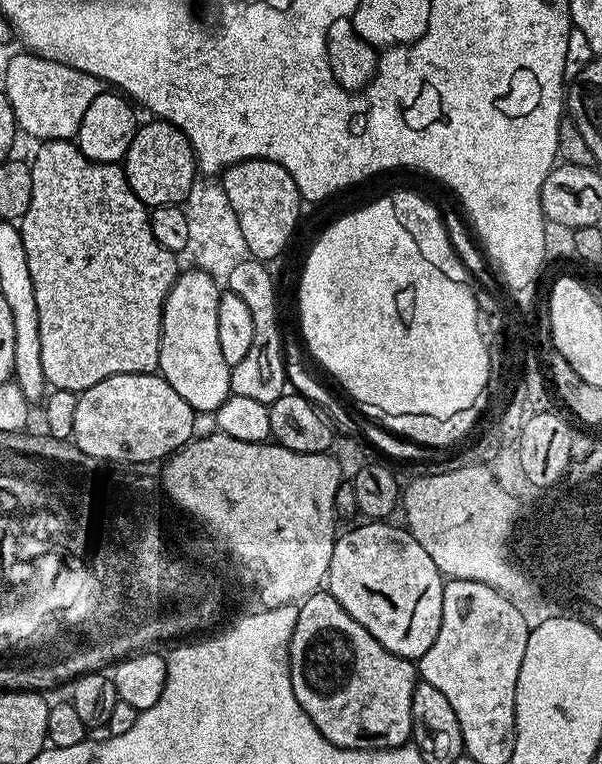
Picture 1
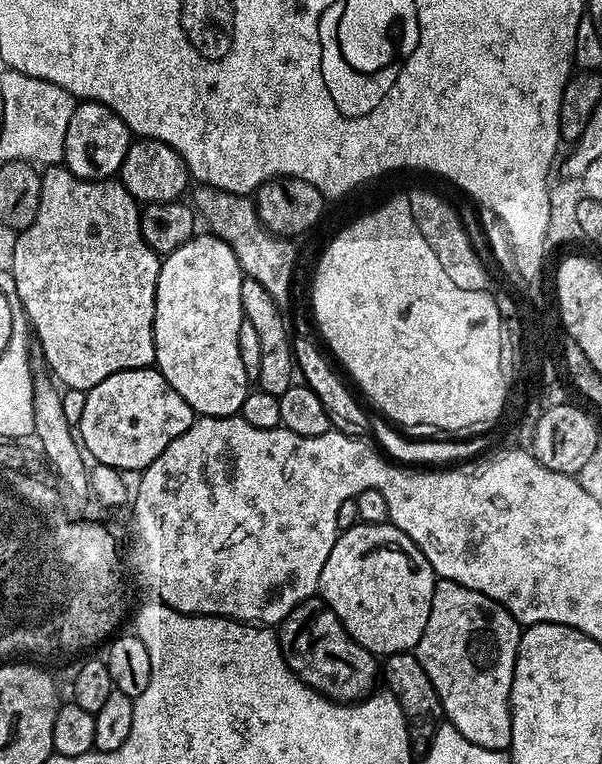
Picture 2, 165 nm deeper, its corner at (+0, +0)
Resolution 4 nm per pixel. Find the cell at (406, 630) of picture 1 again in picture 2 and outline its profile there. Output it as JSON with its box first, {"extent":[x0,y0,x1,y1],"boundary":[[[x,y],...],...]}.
{"extent":[318,522,437,658],"boundary":[[[358,522],[350,530],[340,532],[339,535],[337,535],[334,546],[326,558],[326,566],[322,566],[318,592],[325,602],[327,602],[329,608],[334,610],[334,614],[340,619],[345,630],[347,630],[368,652],[383,658],[395,652],[406,652],[415,649],[417,642],[419,642],[422,638],[422,634],[426,630],[426,622],[430,618],[432,595],[436,589],[437,579],[436,573],[432,571],[430,562],[422,554],[420,547],[417,546],[405,532],[398,530],[395,524],[391,522],[387,524],[365,524],[363,522]]]}

